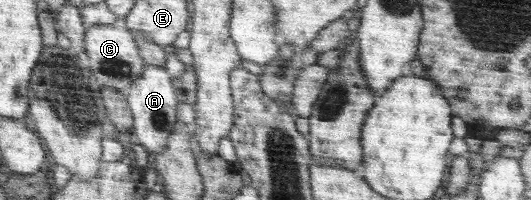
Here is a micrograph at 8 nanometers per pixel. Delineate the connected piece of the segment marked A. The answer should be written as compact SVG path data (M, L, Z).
M146 65L145 72L135 81L133 86L126 91L126 101L130 106L134 123L131 136L136 142L145 147L151 153L161 154L167 150L171 130L175 126L175 108L177 108L176 88L173 86L173 78L163 66Z

